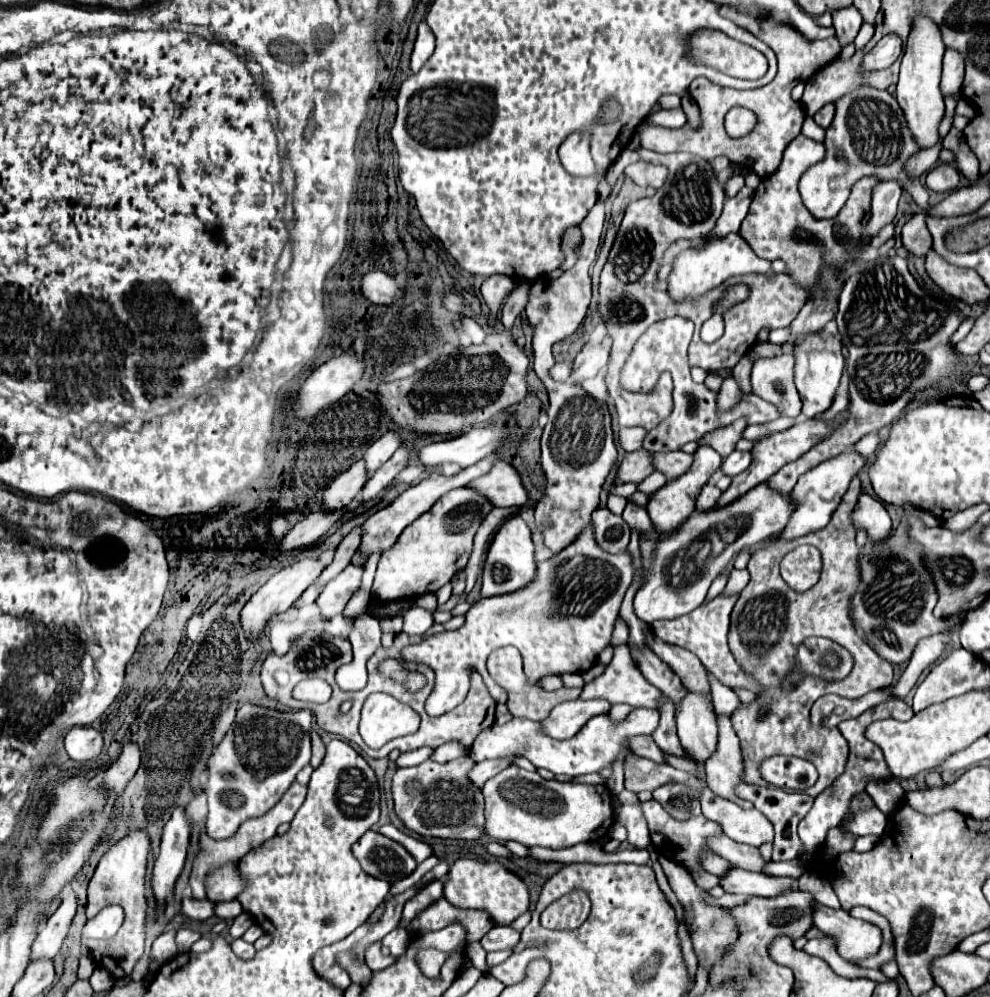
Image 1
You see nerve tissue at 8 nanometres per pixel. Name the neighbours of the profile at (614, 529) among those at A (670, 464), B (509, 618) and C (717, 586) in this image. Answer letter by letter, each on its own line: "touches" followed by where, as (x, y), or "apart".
A: apart
B: touches (603, 548)
C: apart

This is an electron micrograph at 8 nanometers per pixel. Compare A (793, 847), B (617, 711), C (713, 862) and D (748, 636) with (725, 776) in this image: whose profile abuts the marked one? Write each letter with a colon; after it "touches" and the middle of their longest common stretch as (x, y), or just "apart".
A: touches (740, 797)
B: apart
C: apart
D: touches (739, 747)

